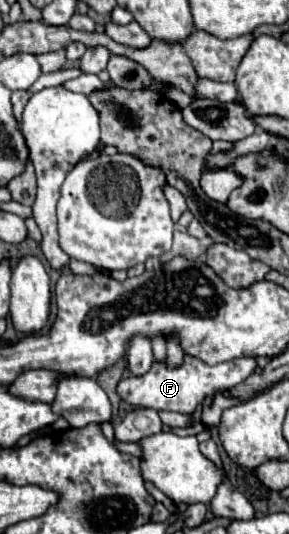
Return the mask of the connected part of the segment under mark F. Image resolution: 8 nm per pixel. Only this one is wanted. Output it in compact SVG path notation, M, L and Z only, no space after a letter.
M184 354L184 362L176 368L170 368L166 362L154 360L152 368L146 374L122 378L118 384L118 394L122 400L126 400L132 406L192 414L196 410L198 402L202 402L202 398L206 394L212 394L218 390L228 390L228 388L242 384L248 376L252 376L256 372L256 368L258 368L256 358L236 358L236 360L230 360L224 364L208 366L202 360L196 360L188 354Z

